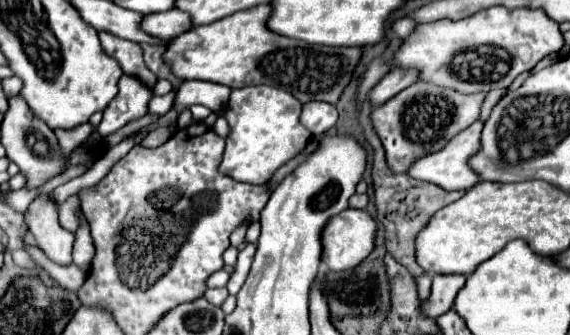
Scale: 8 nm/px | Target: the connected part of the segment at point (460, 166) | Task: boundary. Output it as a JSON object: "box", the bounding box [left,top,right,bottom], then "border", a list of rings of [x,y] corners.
{"box":[407,121,483,191],"border":[[[475,121],[473,125],[469,125],[467,129],[463,129],[461,133],[457,133],[441,151],[435,151],[435,153],[429,153],[421,159],[417,159],[407,175],[413,177],[413,179],[419,179],[419,181],[427,181],[427,183],[433,183],[433,185],[439,185],[443,187],[445,191],[467,191],[471,189],[479,177],[469,169],[467,165],[467,159],[479,151],[479,137],[481,137],[481,129],[483,129],[483,121]]]}

